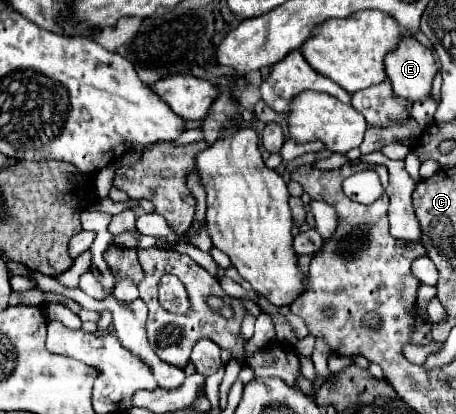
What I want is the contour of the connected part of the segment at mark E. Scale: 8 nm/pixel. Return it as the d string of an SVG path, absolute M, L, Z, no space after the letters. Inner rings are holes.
M404 34L392 54L384 58L384 66L394 94L406 98L408 102L430 96L432 80L438 70L436 58L414 36Z

